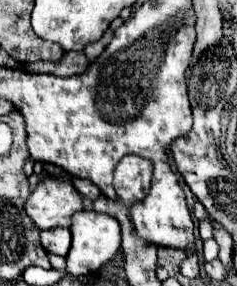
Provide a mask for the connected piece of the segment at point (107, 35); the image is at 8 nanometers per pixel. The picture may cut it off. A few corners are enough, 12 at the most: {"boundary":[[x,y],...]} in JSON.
{"boundary":[[107,29],[99,41],[87,43],[83,53],[87,59],[95,59],[103,53],[113,37]]}

